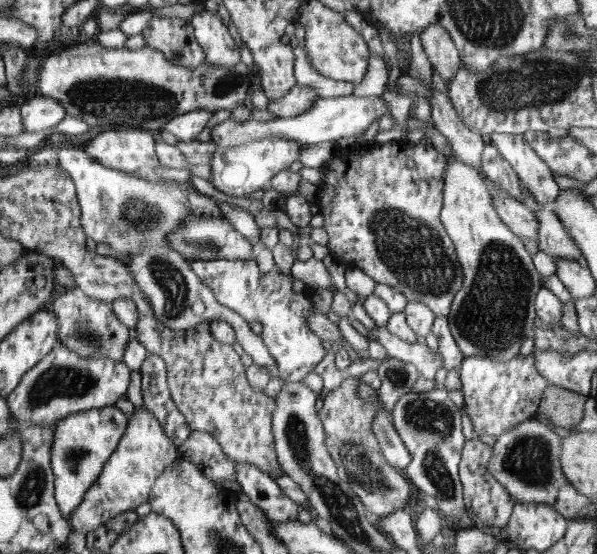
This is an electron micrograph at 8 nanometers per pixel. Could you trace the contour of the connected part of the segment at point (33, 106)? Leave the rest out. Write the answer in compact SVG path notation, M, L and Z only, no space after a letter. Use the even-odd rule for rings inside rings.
M37 96L26 99L20 107L23 132L34 134L56 127L65 118L64 108L52 98Z

